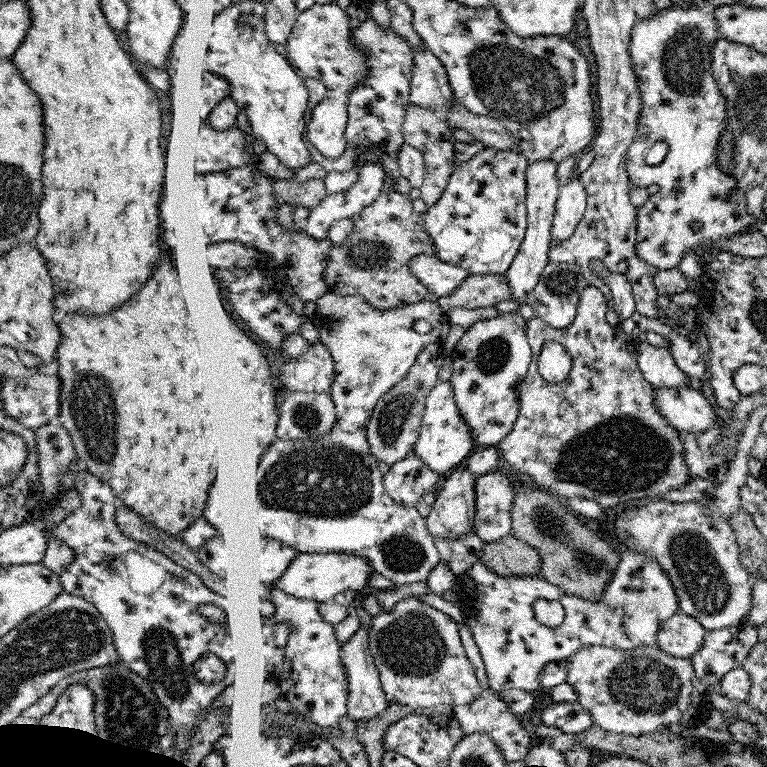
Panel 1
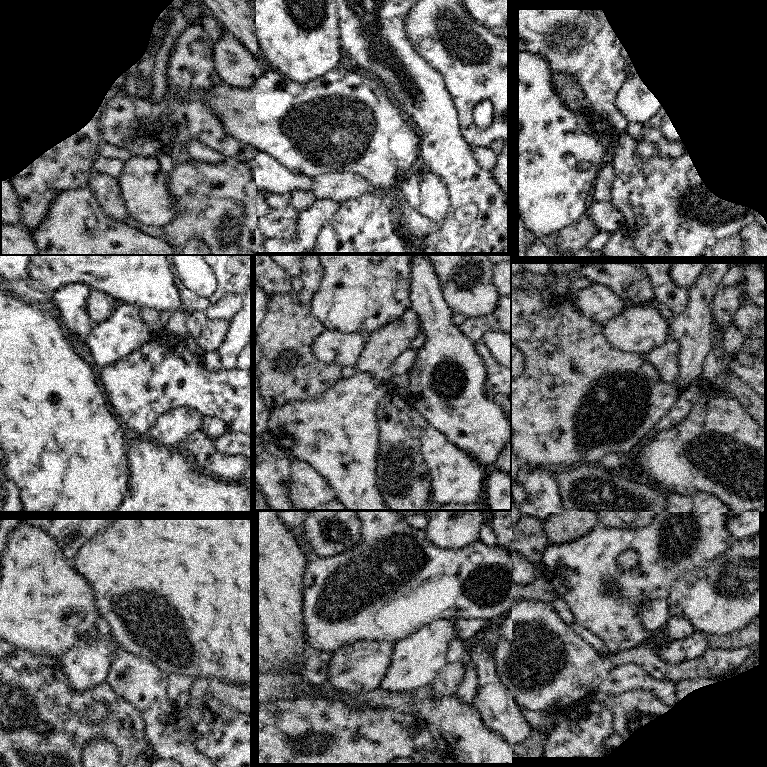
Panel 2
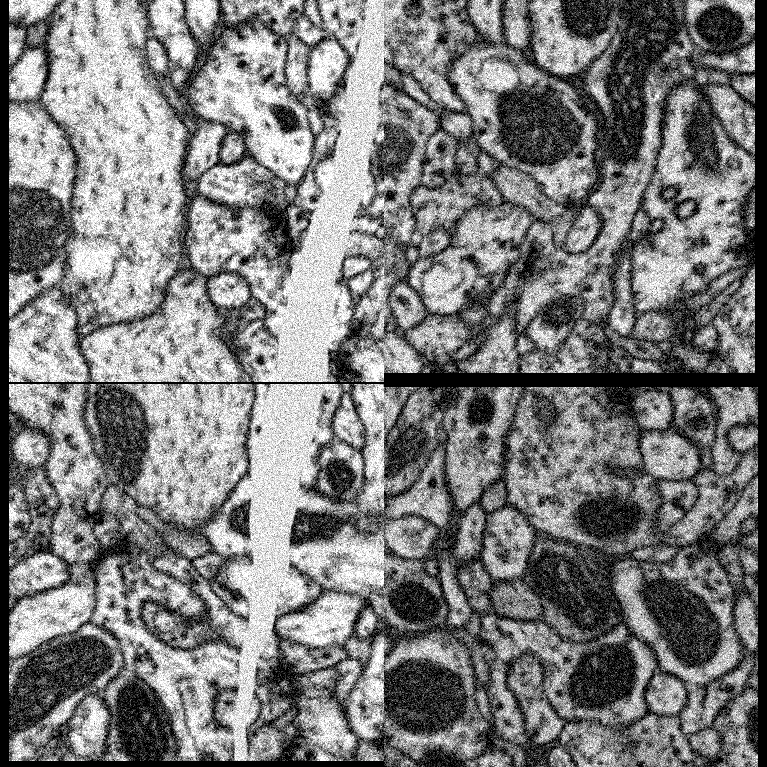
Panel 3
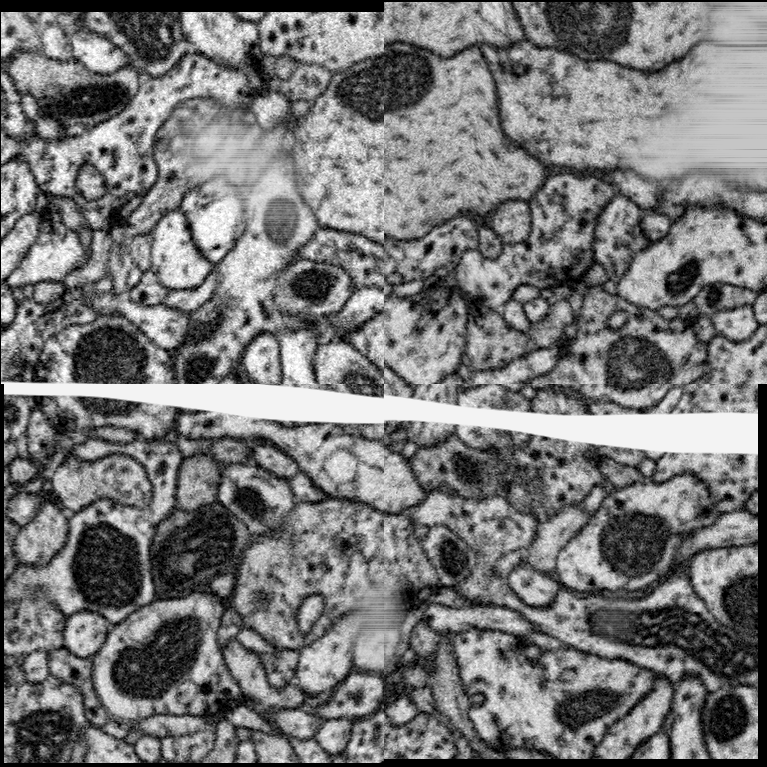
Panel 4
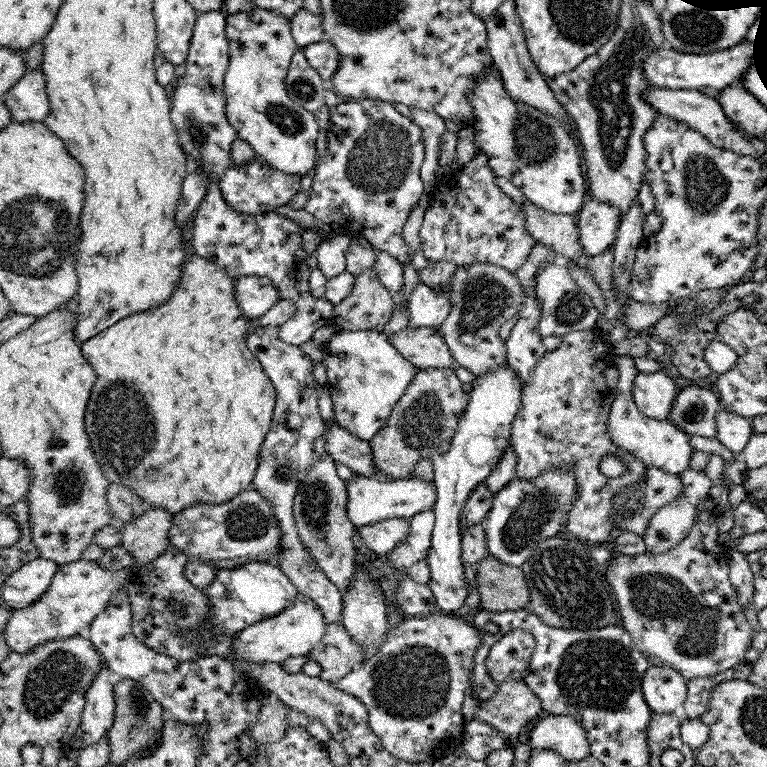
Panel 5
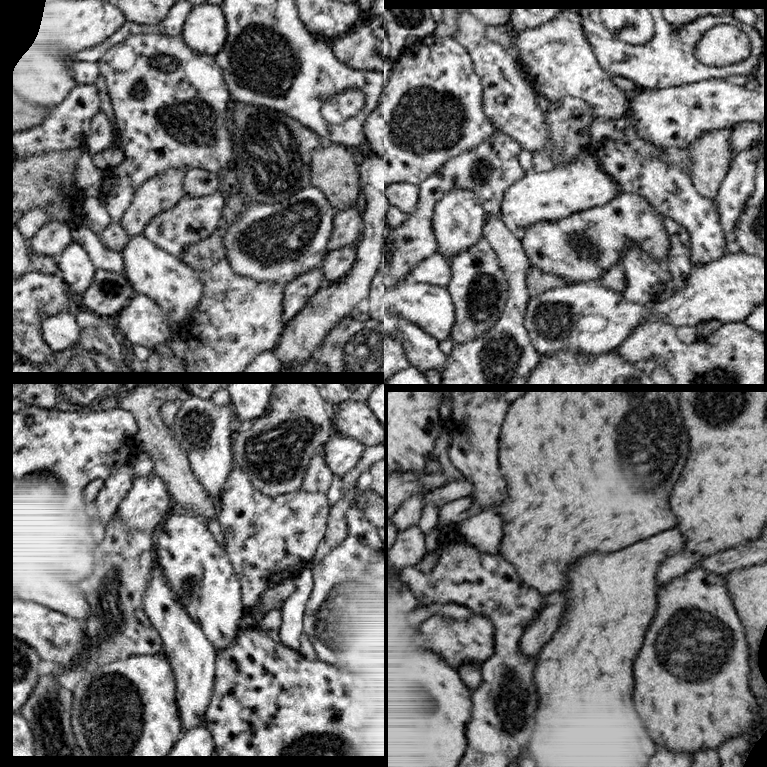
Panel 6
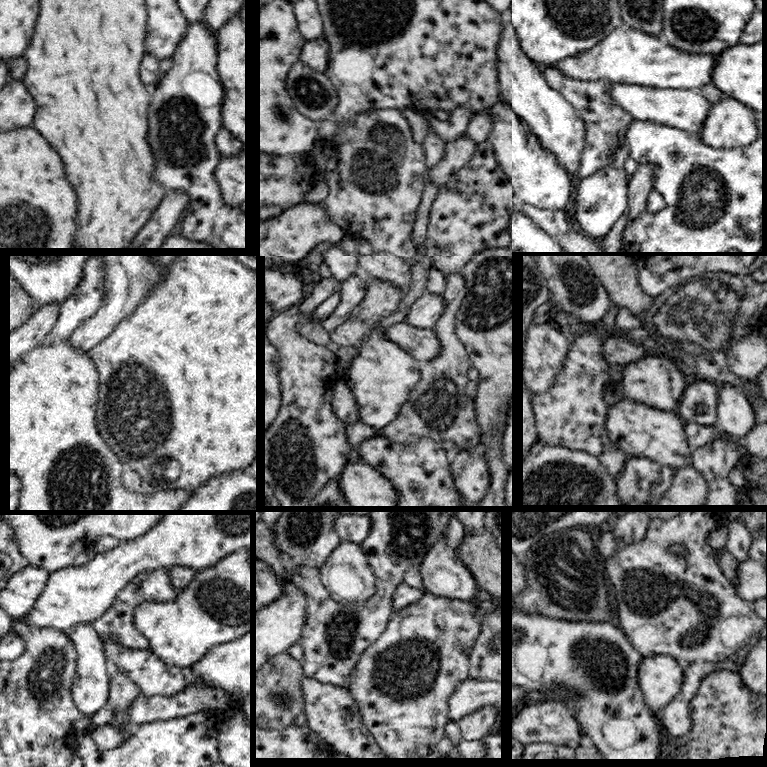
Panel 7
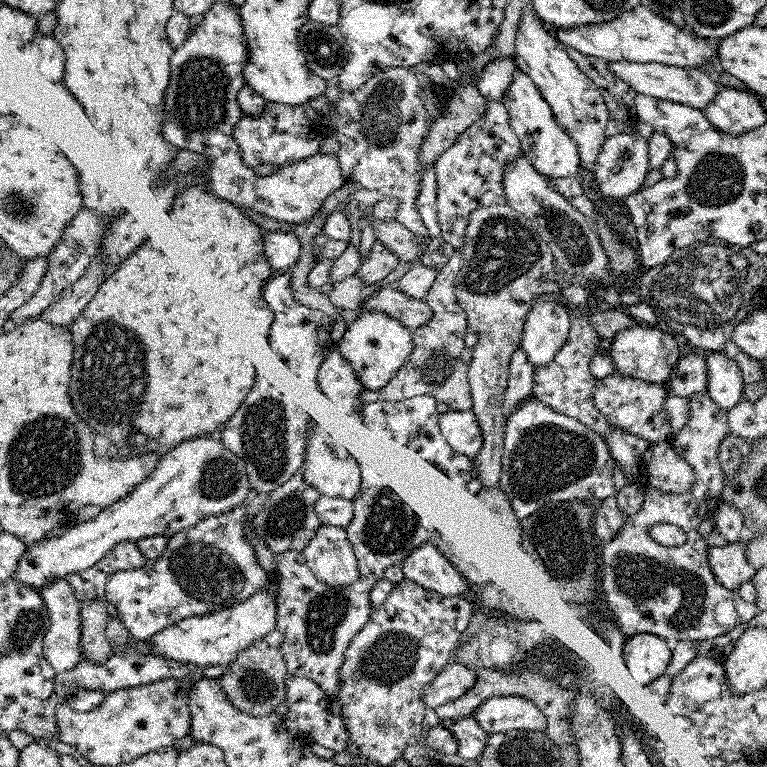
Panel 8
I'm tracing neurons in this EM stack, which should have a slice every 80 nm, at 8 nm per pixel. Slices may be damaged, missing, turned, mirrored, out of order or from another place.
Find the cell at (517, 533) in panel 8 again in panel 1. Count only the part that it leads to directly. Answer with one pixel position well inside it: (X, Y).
(511, 557)

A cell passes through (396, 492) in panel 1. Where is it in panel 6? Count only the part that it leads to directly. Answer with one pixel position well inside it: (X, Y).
(435, 270)

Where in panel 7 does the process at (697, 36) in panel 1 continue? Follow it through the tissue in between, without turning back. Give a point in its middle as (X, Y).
(716, 200)

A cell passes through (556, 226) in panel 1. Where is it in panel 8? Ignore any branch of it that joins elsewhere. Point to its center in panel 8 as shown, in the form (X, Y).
(621, 168)

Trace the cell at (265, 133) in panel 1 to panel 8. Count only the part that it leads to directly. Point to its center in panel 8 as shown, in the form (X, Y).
(272, 16)

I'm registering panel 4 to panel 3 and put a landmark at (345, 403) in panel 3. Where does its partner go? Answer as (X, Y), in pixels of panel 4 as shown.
(396, 283)

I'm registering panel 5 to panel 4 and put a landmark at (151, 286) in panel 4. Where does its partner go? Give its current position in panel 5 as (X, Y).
(326, 650)

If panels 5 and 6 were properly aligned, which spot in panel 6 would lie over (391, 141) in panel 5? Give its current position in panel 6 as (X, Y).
(331, 629)

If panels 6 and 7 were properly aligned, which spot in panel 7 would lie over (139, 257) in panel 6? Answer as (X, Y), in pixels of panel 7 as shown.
(681, 445)

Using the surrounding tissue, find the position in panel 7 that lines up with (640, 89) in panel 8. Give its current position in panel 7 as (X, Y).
(626, 113)

